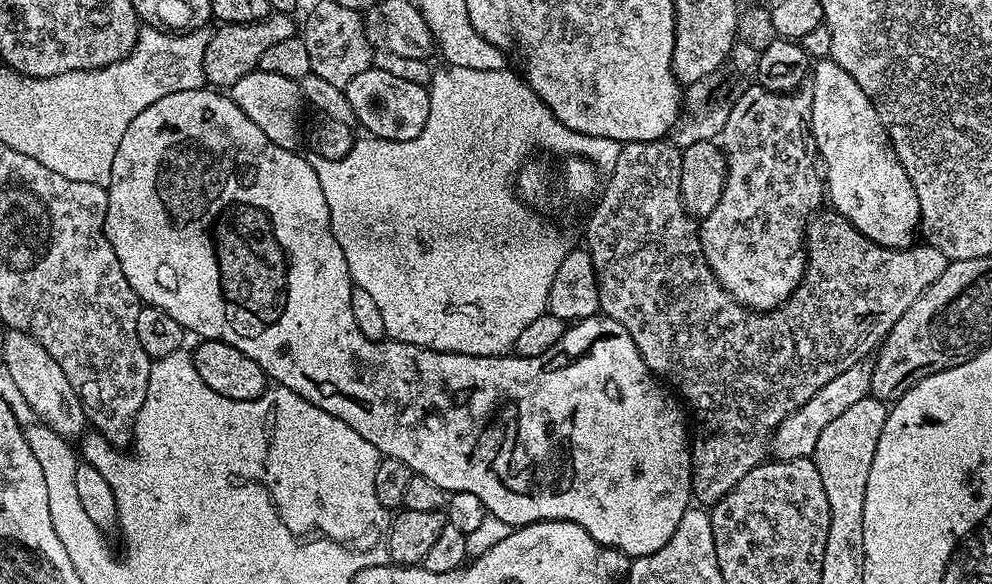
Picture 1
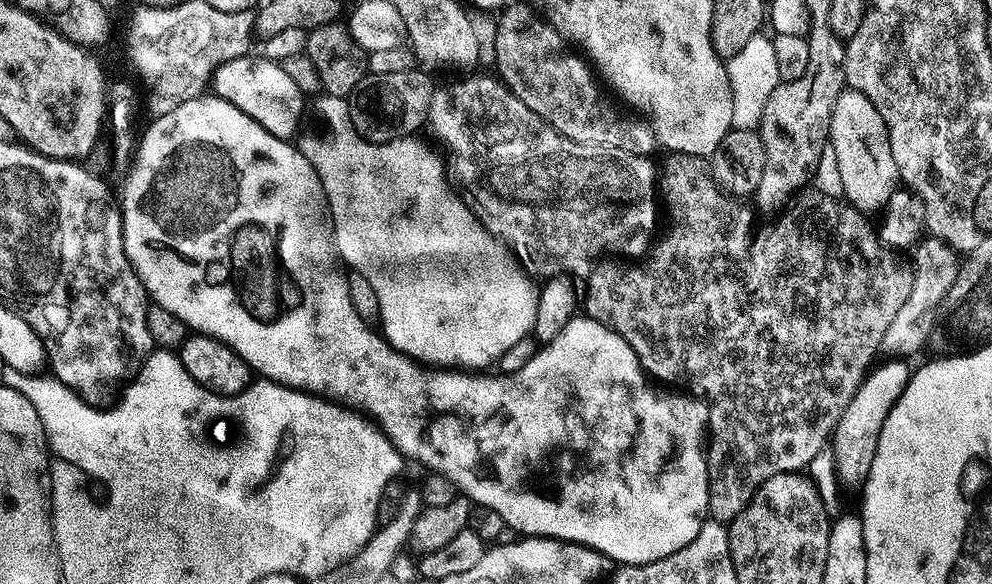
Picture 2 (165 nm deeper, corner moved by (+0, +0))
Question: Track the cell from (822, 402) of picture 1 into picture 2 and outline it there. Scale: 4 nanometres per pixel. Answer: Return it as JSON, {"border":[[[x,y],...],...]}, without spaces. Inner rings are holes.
{"border":[[[929,235],[921,239],[915,245],[916,264],[911,265],[912,285],[910,295],[906,297],[906,303],[902,305],[902,310],[898,310],[894,322],[890,322],[890,330],[886,330],[886,338],[883,347],[889,348],[889,353],[899,354],[908,358],[911,352],[916,352],[932,336],[932,331],[936,328],[936,311],[949,299],[952,287],[956,279],[962,274],[962,260],[958,257],[957,249],[954,249],[944,240],[937,236]]]}

